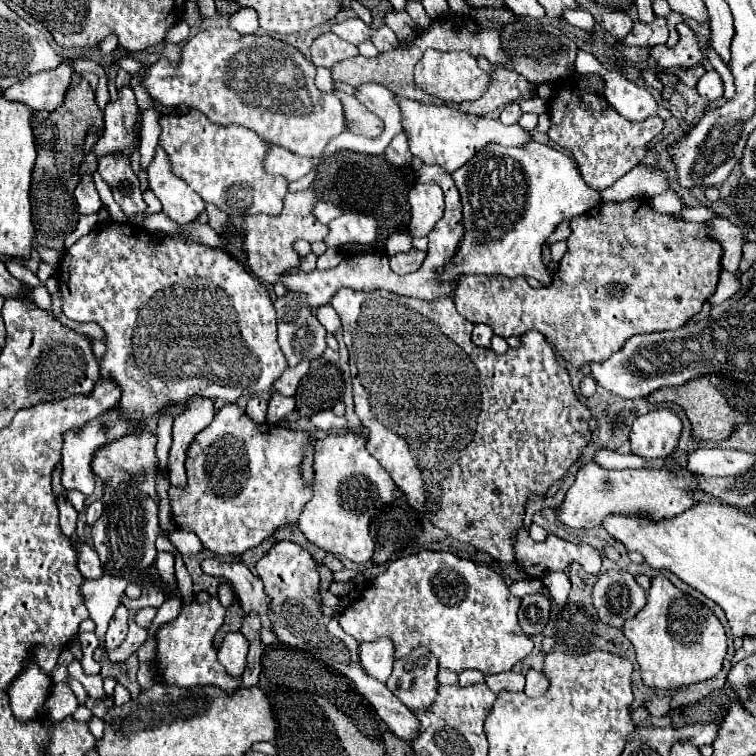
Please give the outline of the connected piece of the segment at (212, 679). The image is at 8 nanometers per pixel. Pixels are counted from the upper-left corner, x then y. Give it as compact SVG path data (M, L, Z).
M211 596L207 604L183 604L179 616L157 632L157 674L163 684L179 688L217 686L223 692L233 692L237 686L241 686L241 680L229 676L223 664L217 660L217 648L213 640L215 632L223 624L223 616L225 608L217 598Z

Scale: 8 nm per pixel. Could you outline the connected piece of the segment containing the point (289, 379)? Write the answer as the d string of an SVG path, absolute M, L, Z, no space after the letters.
M307 360L299 362L299 364L293 366L293 368L287 368L287 370L281 374L281 378L273 384L275 390L281 392L283 396L295 396L297 384L299 384L299 380L305 376L307 370L309 370L309 362L307 362Z

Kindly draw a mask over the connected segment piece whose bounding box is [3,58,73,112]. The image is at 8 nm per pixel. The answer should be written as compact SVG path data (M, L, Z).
M65 58L65 62L55 70L45 70L39 74L33 74L31 78L17 82L15 86L3 90L5 100L21 102L33 110L55 110L71 84L73 74L73 60Z

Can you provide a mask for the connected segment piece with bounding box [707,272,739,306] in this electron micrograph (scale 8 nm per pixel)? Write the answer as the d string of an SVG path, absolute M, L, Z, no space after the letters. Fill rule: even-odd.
M721 272L721 278L719 278L719 284L717 284L717 290L715 290L715 294L711 294L711 296L707 298L707 302L709 302L711 306L721 304L721 302L725 302L731 294L735 294L737 288L739 288L739 276L737 276L737 272L735 272L735 274Z

